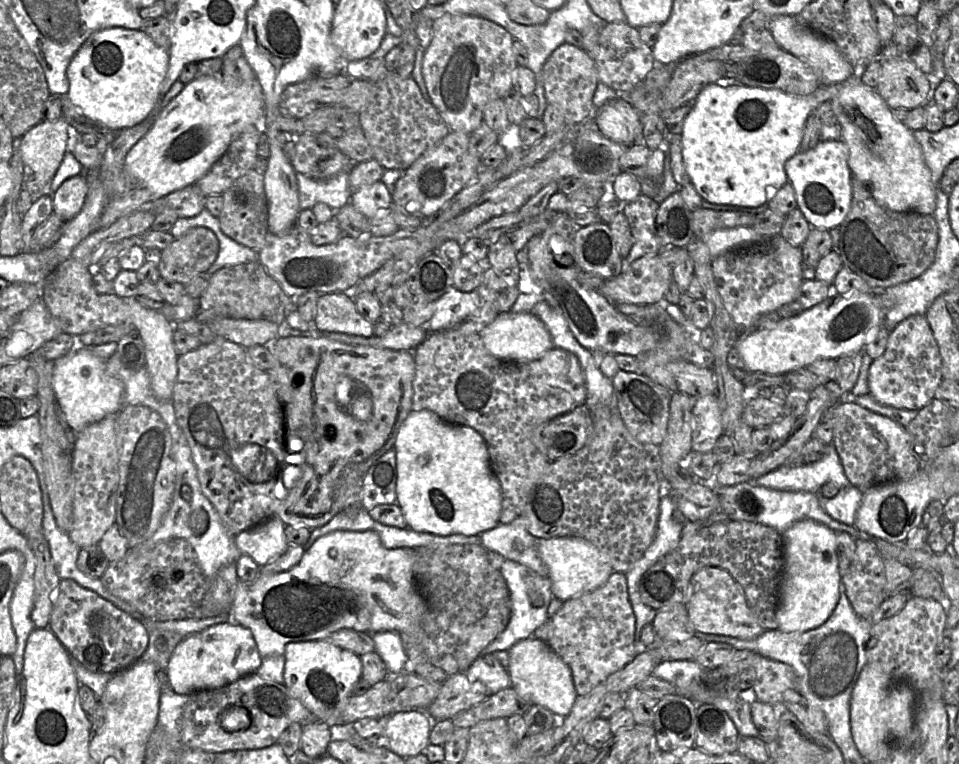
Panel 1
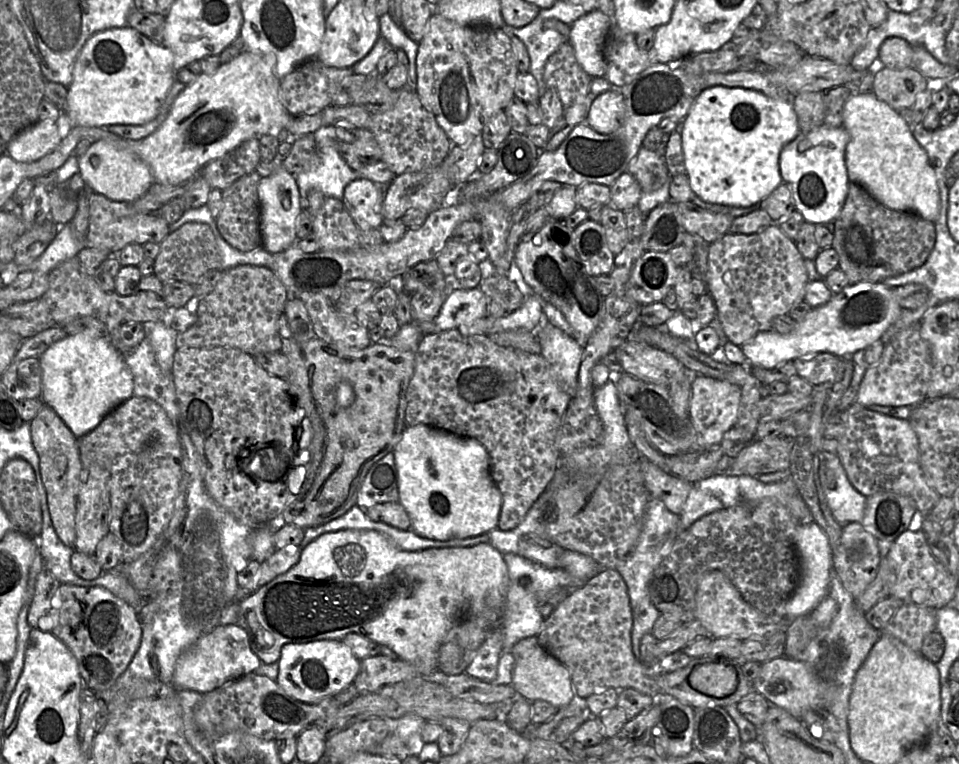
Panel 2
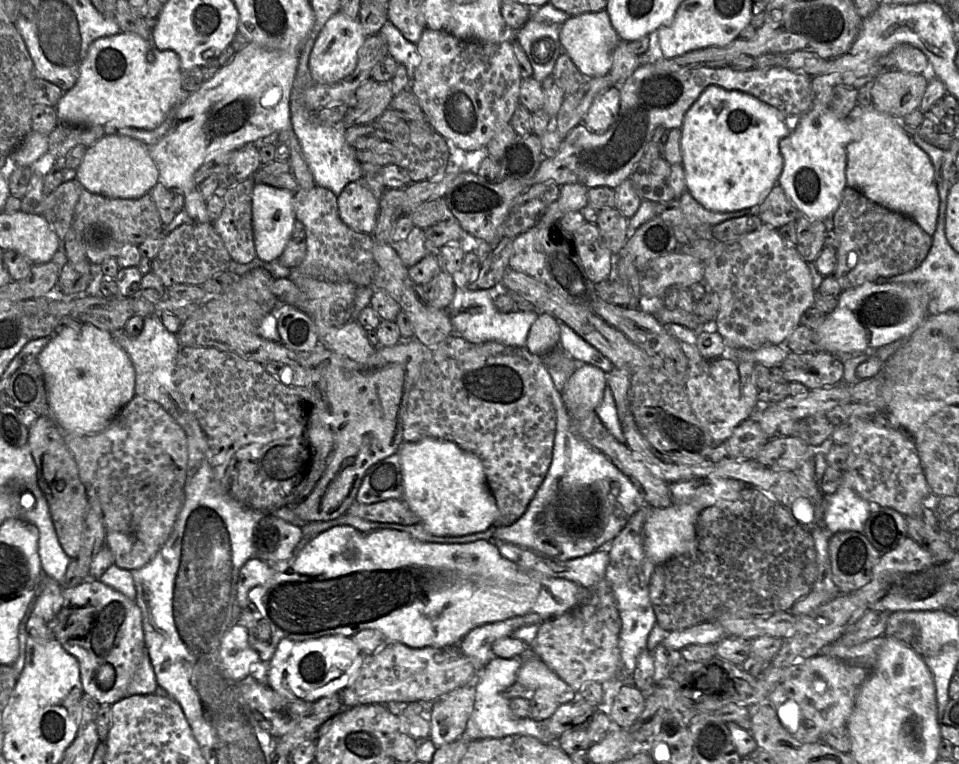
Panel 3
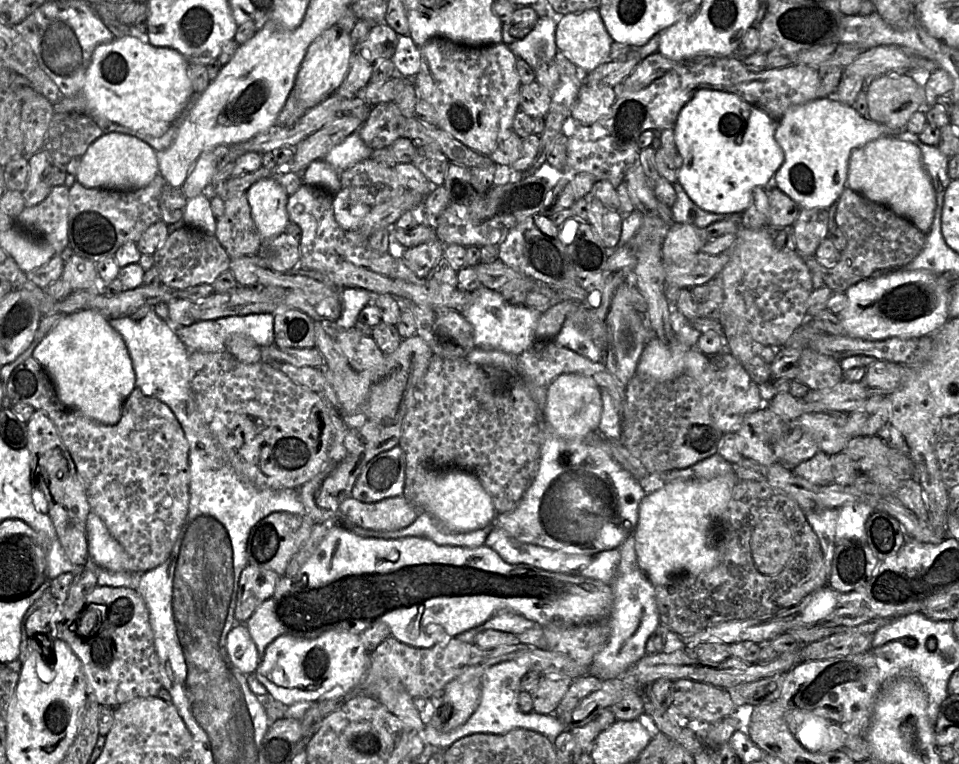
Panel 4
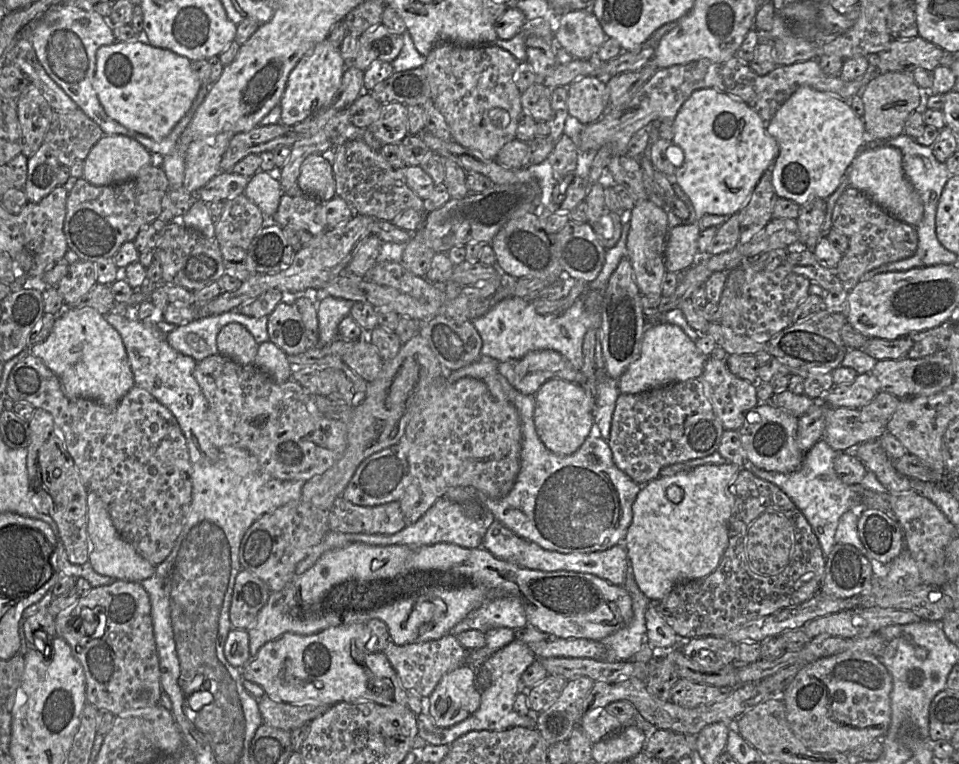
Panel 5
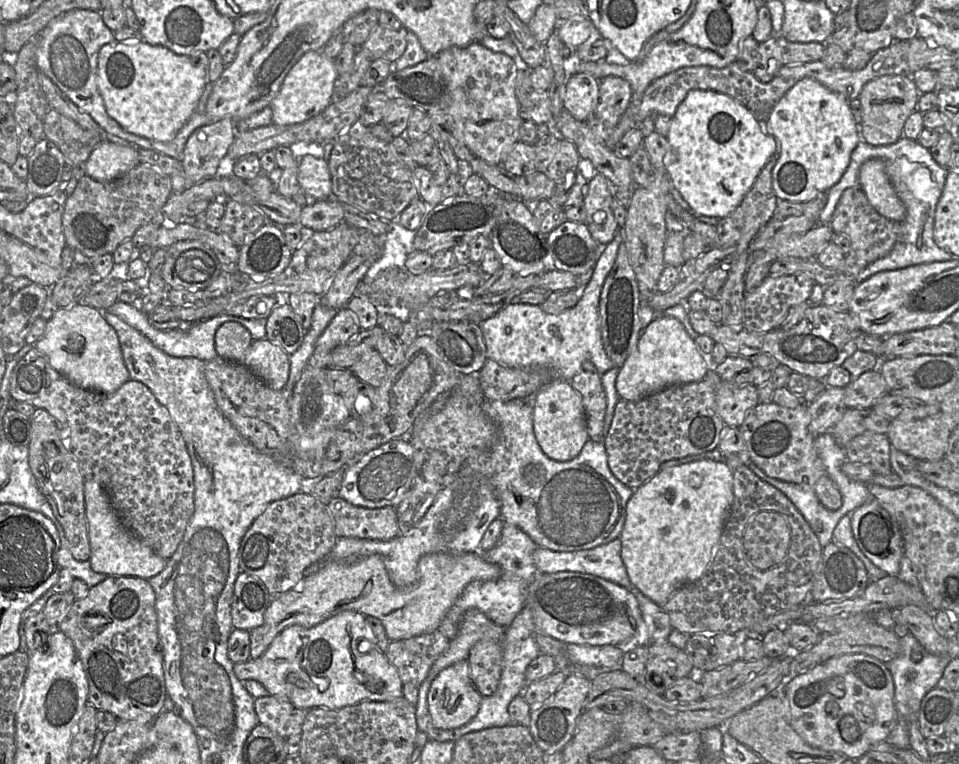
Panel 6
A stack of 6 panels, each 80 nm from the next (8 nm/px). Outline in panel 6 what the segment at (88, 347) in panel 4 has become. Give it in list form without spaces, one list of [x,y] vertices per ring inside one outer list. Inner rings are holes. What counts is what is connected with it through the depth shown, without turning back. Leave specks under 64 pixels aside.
[[[75,304],[59,308],[47,321],[45,332],[34,347],[47,357],[53,369],[81,388],[112,394],[130,380],[116,331],[106,322],[103,311],[94,307]]]

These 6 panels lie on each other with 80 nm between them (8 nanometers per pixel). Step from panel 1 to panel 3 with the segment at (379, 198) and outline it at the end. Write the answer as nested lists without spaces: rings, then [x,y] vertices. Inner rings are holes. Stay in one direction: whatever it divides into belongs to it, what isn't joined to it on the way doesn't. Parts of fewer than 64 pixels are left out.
[[[361,181],[350,182],[337,196],[341,220],[351,229],[372,234],[380,211],[380,199]]]

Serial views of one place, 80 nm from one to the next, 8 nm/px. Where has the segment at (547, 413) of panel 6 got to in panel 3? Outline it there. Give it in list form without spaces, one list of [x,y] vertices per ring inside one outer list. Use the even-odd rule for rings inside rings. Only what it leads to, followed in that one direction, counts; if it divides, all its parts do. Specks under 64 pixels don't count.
[[[578,364],[561,391],[562,399],[573,419],[582,419],[595,411],[606,387],[603,370],[593,365]]]

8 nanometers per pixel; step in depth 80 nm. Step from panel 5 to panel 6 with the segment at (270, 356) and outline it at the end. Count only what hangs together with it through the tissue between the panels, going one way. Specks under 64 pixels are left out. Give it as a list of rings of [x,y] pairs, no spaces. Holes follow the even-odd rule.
[[[267,338],[253,340],[243,363],[271,389],[285,387],[290,374],[290,355]]]

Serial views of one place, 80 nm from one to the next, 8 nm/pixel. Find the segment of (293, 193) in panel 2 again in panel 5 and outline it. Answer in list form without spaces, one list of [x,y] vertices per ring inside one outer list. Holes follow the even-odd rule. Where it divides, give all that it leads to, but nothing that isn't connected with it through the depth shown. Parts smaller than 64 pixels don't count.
[[[262,170],[251,177],[244,193],[258,206],[266,220],[272,219],[282,195],[285,194],[280,179],[277,180]]]

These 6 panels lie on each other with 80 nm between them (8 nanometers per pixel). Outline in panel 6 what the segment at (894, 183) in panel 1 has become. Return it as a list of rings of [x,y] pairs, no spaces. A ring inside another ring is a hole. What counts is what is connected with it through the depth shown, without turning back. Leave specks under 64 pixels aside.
[[[871,159],[861,166],[859,187],[880,215],[899,223],[905,219],[906,208],[889,180],[882,160]]]

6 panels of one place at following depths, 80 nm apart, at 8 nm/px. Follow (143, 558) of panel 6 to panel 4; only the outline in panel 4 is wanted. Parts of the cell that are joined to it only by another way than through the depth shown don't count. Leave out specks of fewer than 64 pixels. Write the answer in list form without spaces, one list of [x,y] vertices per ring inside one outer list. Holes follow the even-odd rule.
[[[92,511],[87,517],[86,533],[90,560],[99,568],[111,572],[131,572],[127,553],[112,537],[102,519]]]

